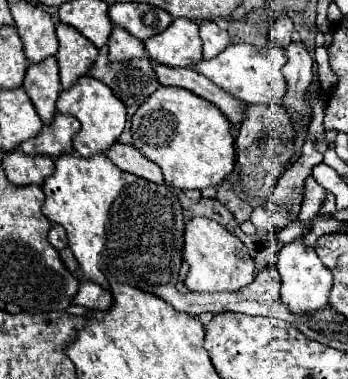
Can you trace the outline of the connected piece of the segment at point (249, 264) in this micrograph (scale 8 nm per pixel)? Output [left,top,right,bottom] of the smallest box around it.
[182,217,254,291]

